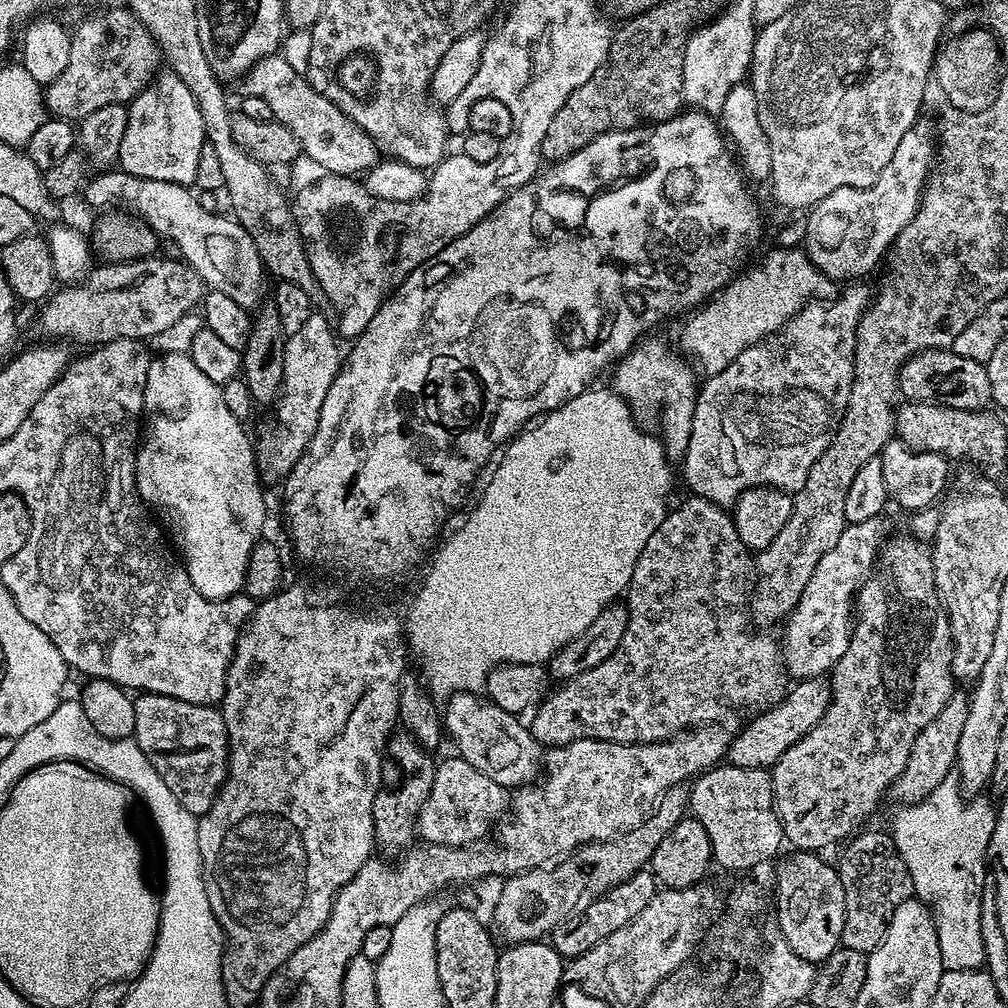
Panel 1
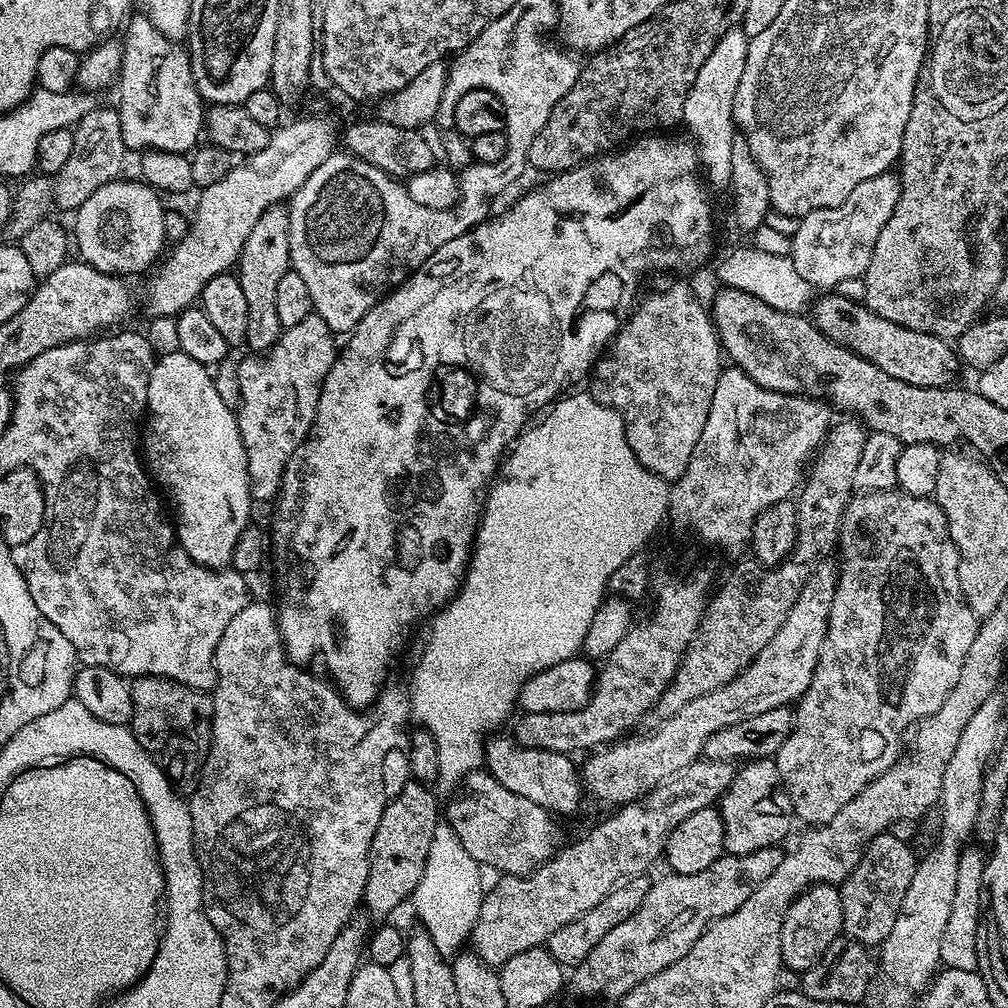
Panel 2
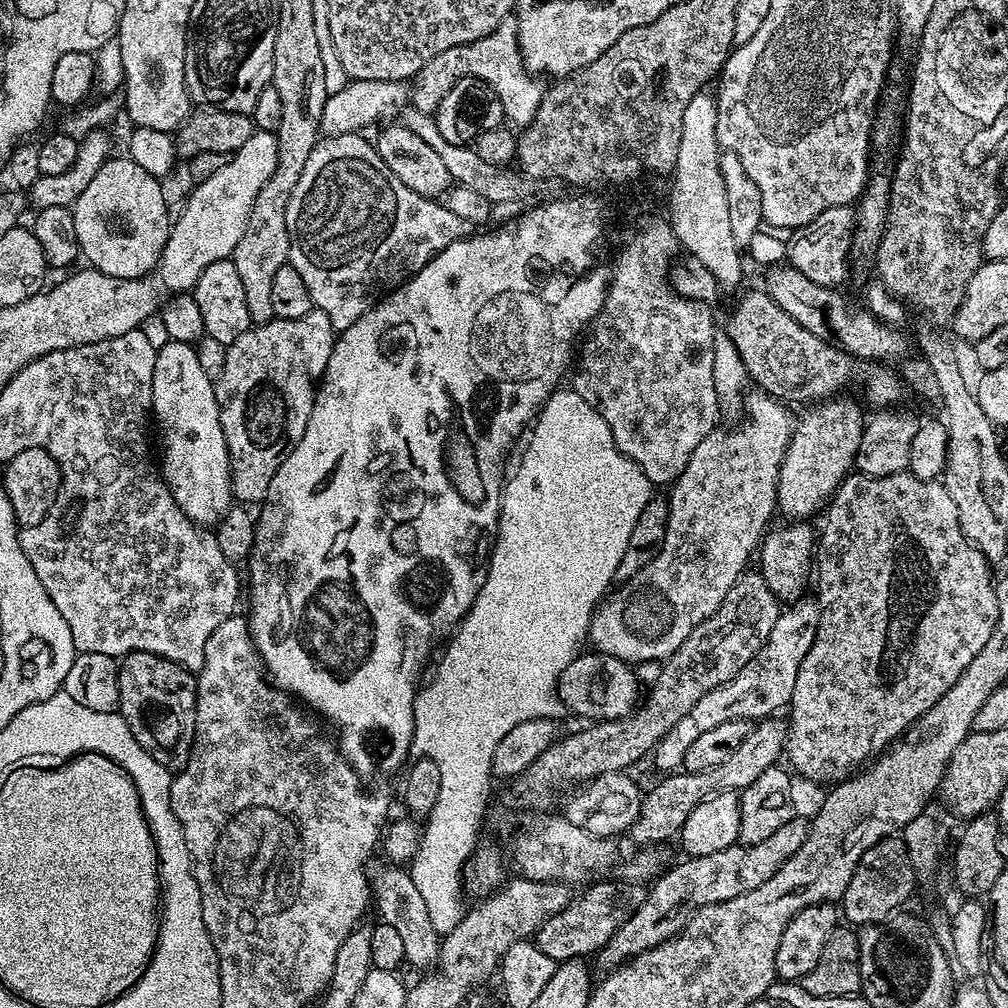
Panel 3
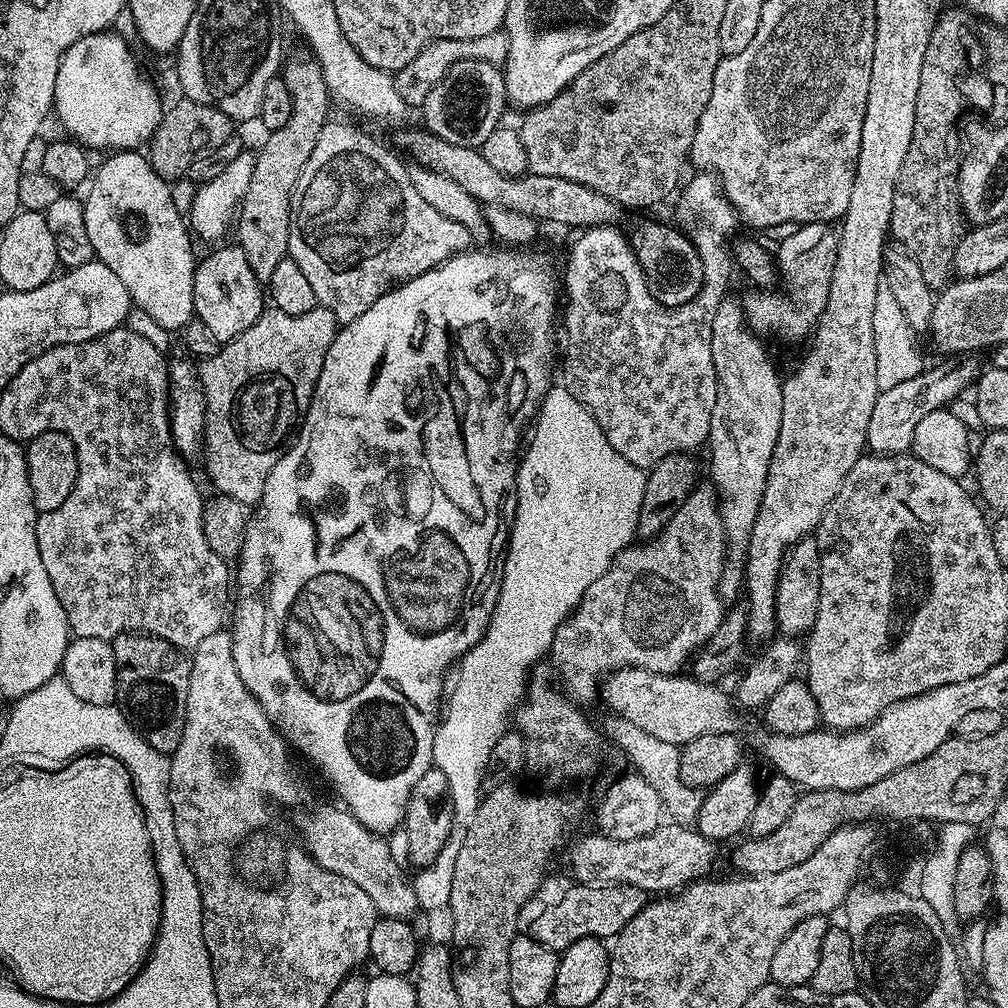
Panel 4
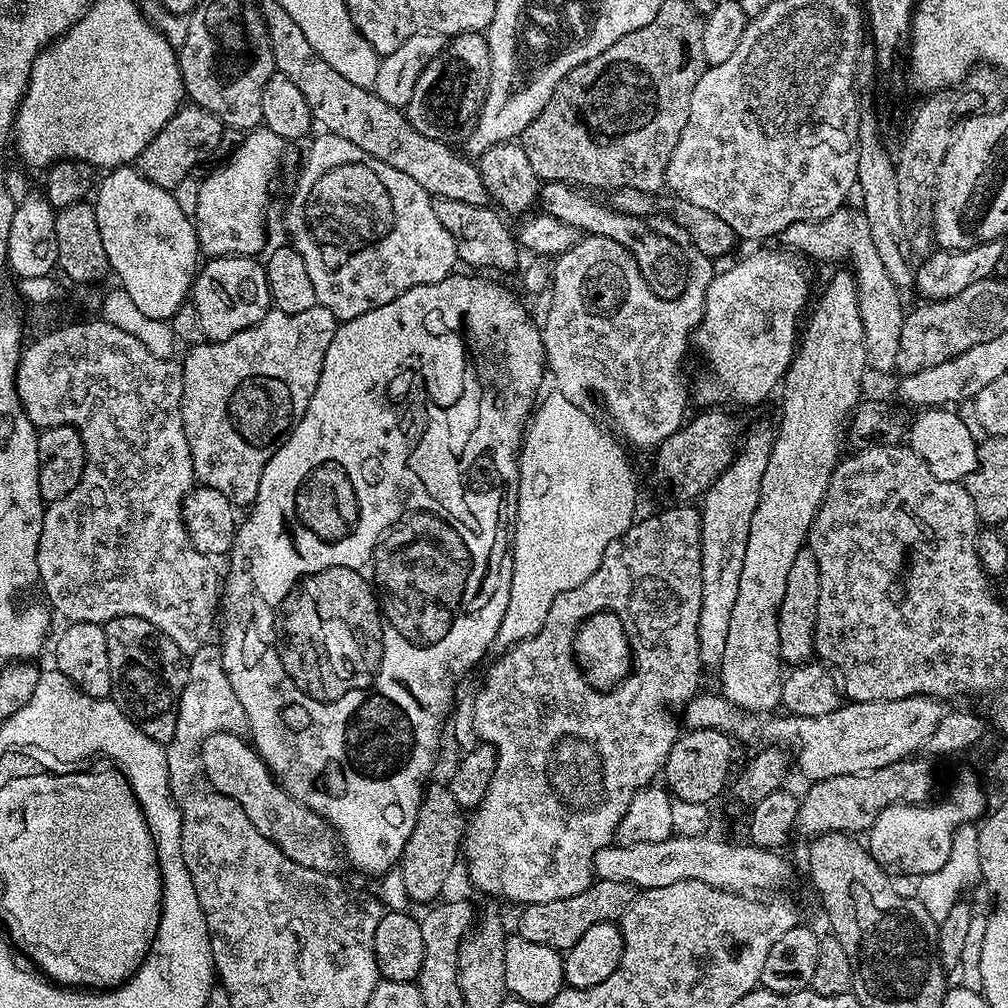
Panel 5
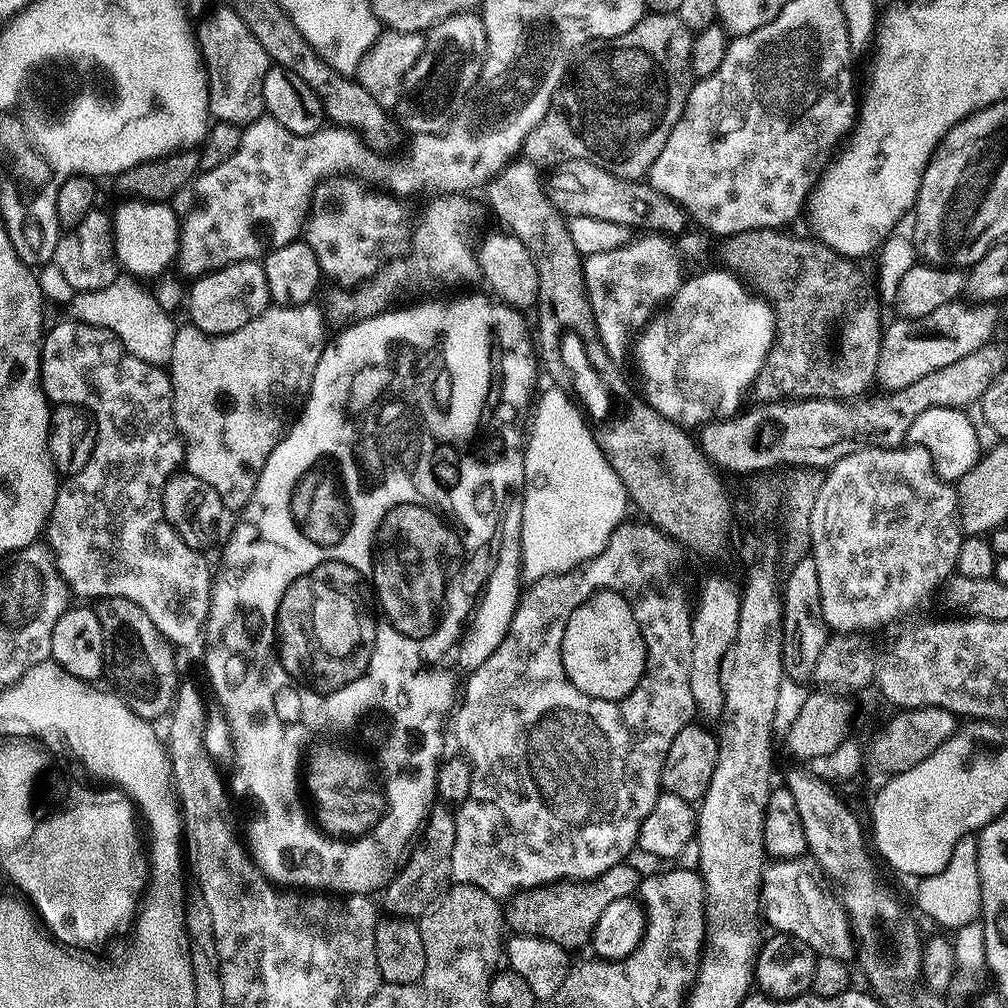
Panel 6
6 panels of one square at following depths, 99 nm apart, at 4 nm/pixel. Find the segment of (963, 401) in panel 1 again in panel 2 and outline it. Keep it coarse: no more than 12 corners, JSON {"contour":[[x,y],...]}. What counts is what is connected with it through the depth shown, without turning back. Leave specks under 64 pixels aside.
{"contour":[[830,292],[813,303],[824,336],[914,386],[949,387],[960,360]]}

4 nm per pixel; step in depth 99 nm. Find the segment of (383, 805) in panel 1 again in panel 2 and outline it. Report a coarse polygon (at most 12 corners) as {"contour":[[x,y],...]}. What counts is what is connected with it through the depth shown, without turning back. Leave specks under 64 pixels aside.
{"contour":[[409,779],[378,818],[362,897],[388,918],[415,893],[442,808]]}

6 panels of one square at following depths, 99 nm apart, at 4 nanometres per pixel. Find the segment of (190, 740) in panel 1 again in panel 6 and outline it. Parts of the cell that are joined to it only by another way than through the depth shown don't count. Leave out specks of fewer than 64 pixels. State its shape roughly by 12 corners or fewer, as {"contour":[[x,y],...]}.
{"contour":[[126,598],[95,605],[104,663],[143,720],[176,699],[173,644]]}

